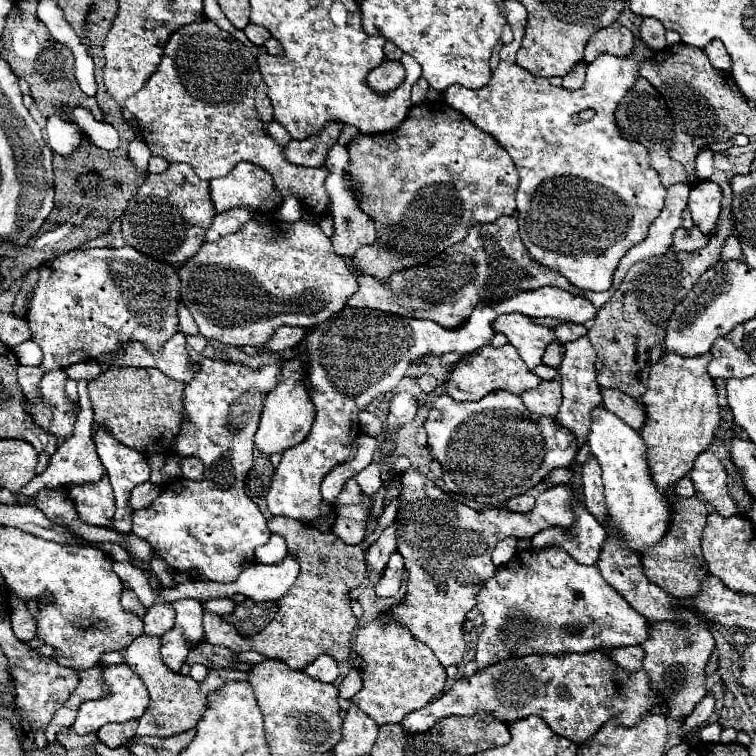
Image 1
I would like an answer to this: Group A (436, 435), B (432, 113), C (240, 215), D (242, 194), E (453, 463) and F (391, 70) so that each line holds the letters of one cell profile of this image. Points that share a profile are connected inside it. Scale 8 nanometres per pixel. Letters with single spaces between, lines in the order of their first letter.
A E
B
C
D
F

